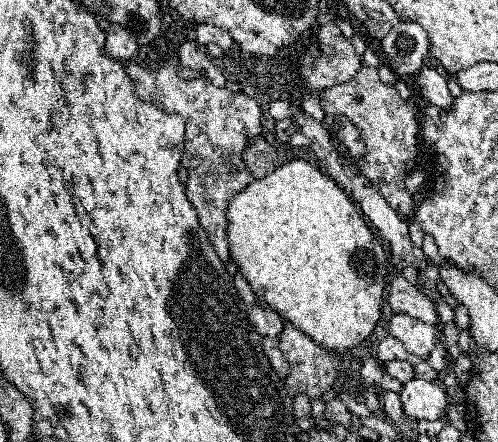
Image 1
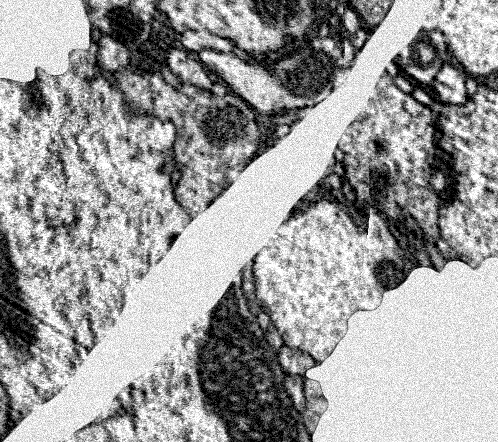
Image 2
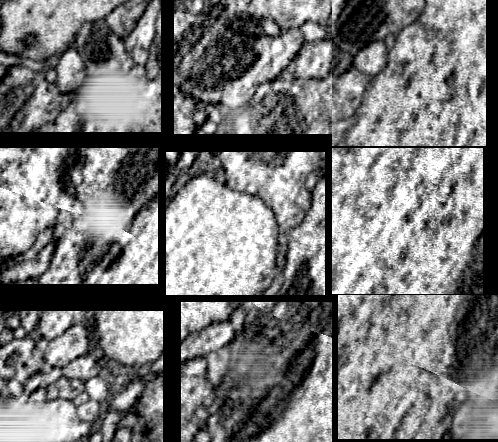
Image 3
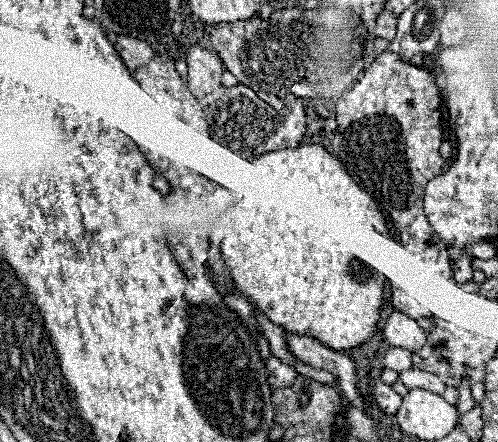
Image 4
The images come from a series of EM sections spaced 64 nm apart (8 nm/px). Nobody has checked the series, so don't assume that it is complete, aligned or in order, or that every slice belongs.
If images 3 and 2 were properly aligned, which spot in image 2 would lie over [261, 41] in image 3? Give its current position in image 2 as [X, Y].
[245, 53]

